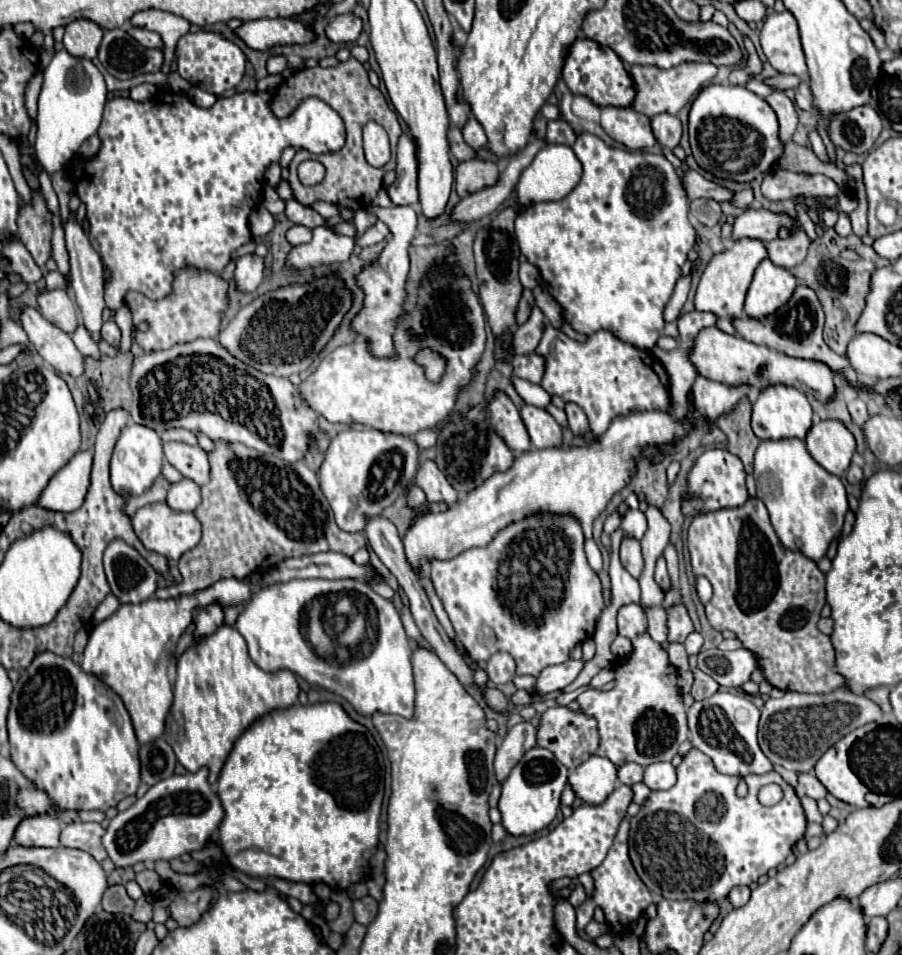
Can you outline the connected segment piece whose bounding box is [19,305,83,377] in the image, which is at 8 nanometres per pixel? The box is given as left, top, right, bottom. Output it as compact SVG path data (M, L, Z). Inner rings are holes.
M29 305L21 307L19 323L29 337L29 343L55 371L73 377L83 375L83 355L65 331L49 323L35 307Z

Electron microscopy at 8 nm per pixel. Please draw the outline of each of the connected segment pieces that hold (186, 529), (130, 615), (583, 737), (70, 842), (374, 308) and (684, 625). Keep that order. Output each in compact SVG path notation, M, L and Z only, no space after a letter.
M165 501L141 507L133 515L133 529L149 551L165 555L167 559L179 559L183 553L187 553L201 541L201 523L195 517L195 513L173 511Z
M223 579L217 581L213 587L199 591L191 597L177 597L177 599L147 599L139 605L121 605L109 619L101 621L89 635L87 647L83 651L81 667L85 673L95 675L107 687L111 687L127 707L135 735L141 745L151 743L153 739L161 737L165 727L167 711L173 703L173 691L167 677L169 659L177 647L179 637L193 621L193 609L205 607L209 603L237 605L245 603L251 597L251 587L237 579Z
M551 707L539 719L537 745L543 749L549 749L569 771L573 771L583 761L587 761L591 755L597 753L597 747L599 747L597 721L593 715L587 715L581 709L573 711L569 707Z
M73 821L73 823L63 827L63 831L61 831L61 845L87 851L97 861L103 861L107 857L107 851L101 845L101 837L103 835L105 835L105 829L99 823Z
M371 205L370 212L385 221L385 225L393 233L393 239L389 239L385 249L379 253L379 257L375 261L375 273L369 273L369 265L367 265L367 269L361 269L359 275L355 277L355 281L361 287L365 297L363 297L363 309L355 315L351 329L367 341L369 351L375 357L393 357L395 355L393 333L397 327L397 319L401 315L405 315L403 305L407 299L405 283L407 283L407 275L409 275L409 247L411 247L411 239L415 237L415 231L417 231L417 213L411 205L395 205L395 207Z
M677 605L667 611L667 627L669 627L669 641L679 641L679 643L683 643L687 635L693 631L693 623L683 605Z

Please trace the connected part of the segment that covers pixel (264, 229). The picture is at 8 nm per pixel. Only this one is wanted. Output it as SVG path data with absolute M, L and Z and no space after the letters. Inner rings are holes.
M257 207L249 215L248 223L253 236L265 236L273 229L275 219L273 219L273 215L265 207Z

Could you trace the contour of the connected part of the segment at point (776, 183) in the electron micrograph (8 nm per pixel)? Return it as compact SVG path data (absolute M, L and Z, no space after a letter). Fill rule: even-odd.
M779 169L763 177L761 193L769 201L783 201L783 199L797 199L807 195L837 197L841 189L833 179L825 175L805 175L805 173Z

